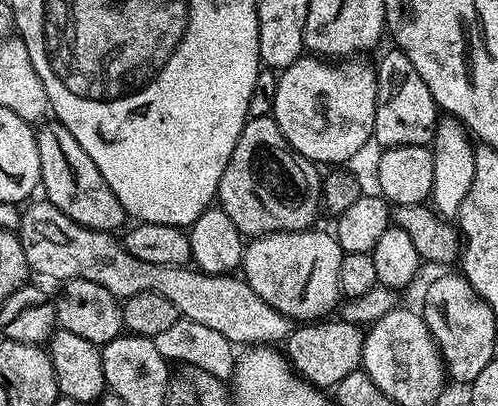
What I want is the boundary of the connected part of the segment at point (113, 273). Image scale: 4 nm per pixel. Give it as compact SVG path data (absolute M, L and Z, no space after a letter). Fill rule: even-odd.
M30 205L23 213L19 242L23 245L28 266L43 277L52 277L56 283L84 277L89 283L101 283L105 291L120 299L142 293L161 295L161 299L169 299L184 318L219 331L239 347L271 347L286 342L291 334L292 318L265 303L242 276L210 275L187 265L145 263L129 255L116 238L115 241L111 238L114 236L110 232L78 225L52 205Z

